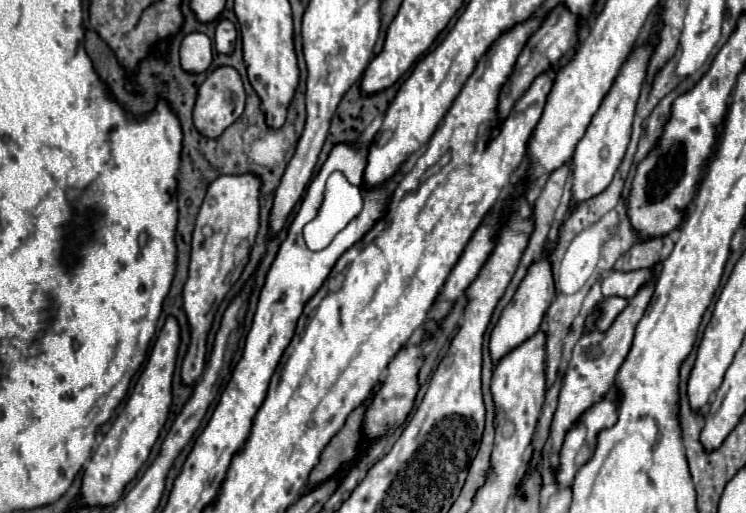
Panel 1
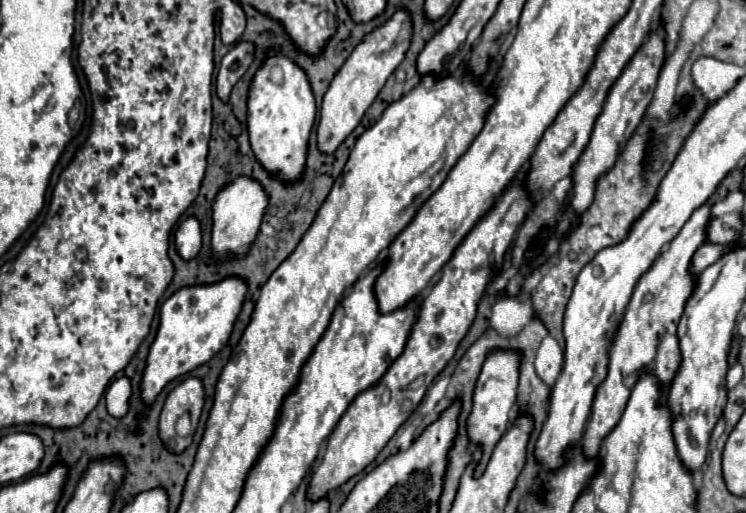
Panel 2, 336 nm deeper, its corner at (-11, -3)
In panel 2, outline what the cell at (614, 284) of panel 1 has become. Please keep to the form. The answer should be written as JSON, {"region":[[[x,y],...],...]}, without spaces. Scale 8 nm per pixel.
{"region":[[[703,244],[691,258],[691,274],[699,274],[703,272],[707,266],[711,266],[725,250],[729,250],[729,246],[719,246],[719,244]]]}

